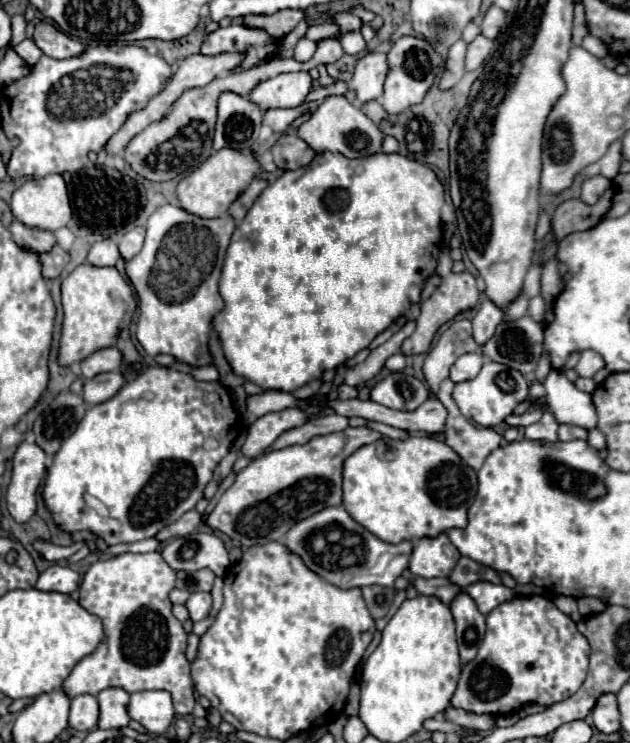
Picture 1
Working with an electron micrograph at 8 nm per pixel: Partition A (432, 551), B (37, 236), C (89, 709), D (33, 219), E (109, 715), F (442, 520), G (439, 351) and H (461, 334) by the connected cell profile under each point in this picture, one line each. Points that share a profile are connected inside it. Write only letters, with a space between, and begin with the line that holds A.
A
B
C
D
E
F
G H

